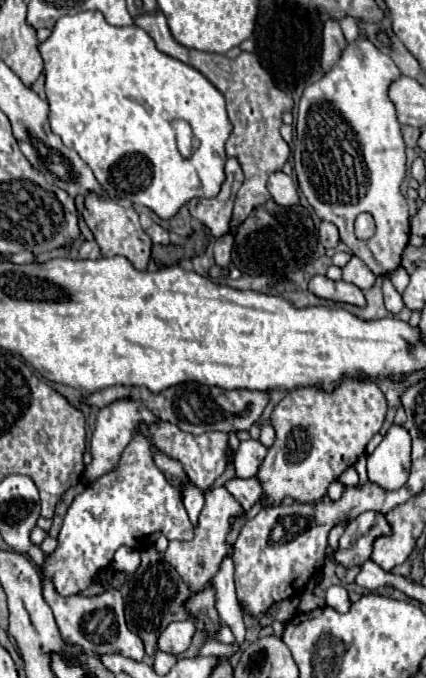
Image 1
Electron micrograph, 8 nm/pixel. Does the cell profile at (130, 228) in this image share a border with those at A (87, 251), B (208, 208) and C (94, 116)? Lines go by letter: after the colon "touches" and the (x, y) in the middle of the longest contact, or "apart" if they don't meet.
A: touches (98, 246)
B: apart
C: touches (114, 197)

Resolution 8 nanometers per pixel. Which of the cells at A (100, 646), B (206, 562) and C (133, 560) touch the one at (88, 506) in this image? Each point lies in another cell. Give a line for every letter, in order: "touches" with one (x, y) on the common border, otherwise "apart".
A: touches (57, 591)
B: touches (184, 540)
C: touches (120, 547)

